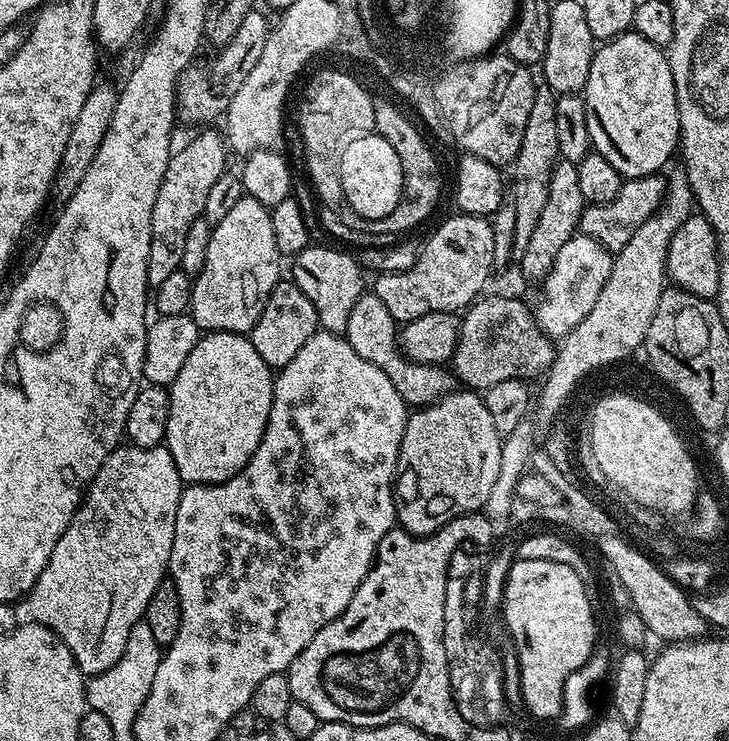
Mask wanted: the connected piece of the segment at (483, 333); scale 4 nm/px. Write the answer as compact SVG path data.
M487 296L469 304L460 320L460 337L450 361L455 379L459 383L461 380L464 383L461 385L465 389L483 390L496 385L497 382L507 380L532 382L535 376L543 377L555 360L557 345L553 337L544 335L529 305L527 308L522 301L515 300L512 296Z

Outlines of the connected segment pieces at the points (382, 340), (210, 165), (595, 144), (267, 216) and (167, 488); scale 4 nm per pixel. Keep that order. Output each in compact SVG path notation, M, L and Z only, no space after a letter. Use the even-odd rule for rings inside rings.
M374 294L360 296L358 302L354 302L354 310L350 310L350 322L346 322L346 330L343 335L350 342L350 346L354 346L356 353L362 354L362 358L366 358L366 362L374 362L374 366L378 366L378 370L382 370L386 374L386 378L390 378L390 382L394 382L394 388L398 390L398 394L402 394L405 404L409 406L432 404L435 400L440 400L453 391L454 376L447 367L438 364L413 364L404 355L398 339L398 321L392 317L390 310L386 310L386 306L382 306L382 298L378 298Z
M208 126L185 148L177 147L168 158L166 174L162 174L162 186L158 198L154 198L154 214L150 218L150 254L146 258L146 278L153 289L162 286L169 274L180 271L182 254L186 247L186 233L196 220L204 215L206 194L214 187L214 182L226 170L228 160L226 140Z
M634 30L601 43L590 62L590 78L586 78L584 92L590 145L598 154L602 154L602 158L606 158L606 162L610 162L610 166L614 166L614 170L618 170L621 178L655 176L671 156L677 155L680 142L678 98L665 49L654 46L654 42L646 42L646 38Z
M244 195L236 205L226 213L222 222L215 224L206 250L206 262L202 270L194 277L192 286L192 307L190 315L201 330L208 332L251 333L266 306L266 298L274 290L277 280L281 279L278 242L274 242L274 222L270 209L253 196Z
M121 446L109 452L107 458L102 462L102 466L97 470L95 478L92 479L92 483L88 485L70 526L66 526L62 538L58 538L58 546L54 546L54 554L50 554L50 562L46 562L38 582L34 582L32 591L28 593L26 603L28 603L29 610L32 611L31 619L37 624L46 626L55 636L62 638L62 642L66 642L70 654L74 654L74 662L80 667L85 677L97 676L110 670L110 666L114 666L114 662L118 662L118 658L122 658L122 654L126 650L126 642L130 638L130 630L134 630L134 626L143 621L144 611L150 602L150 597L166 578L170 562L170 546L174 546L174 518L178 514L181 491L182 481L178 474L178 466L174 466L174 458L168 453L167 447Z

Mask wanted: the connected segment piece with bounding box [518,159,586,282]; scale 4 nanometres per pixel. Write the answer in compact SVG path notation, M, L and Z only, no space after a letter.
M557 159L550 174L550 194L546 198L546 206L538 218L538 226L534 226L534 234L530 234L530 242L524 253L519 255L520 268L536 282L543 281L552 268L554 258L571 236L577 235L580 216L584 213L585 202L582 190L578 190L578 170L569 160Z

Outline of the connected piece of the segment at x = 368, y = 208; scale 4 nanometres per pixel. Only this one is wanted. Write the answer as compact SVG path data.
M375 134L354 138L354 142L342 150L341 178L344 204L352 207L351 211L364 220L386 218L394 206L398 206L404 193L404 175L402 162L398 162L398 150L394 150L386 138Z

